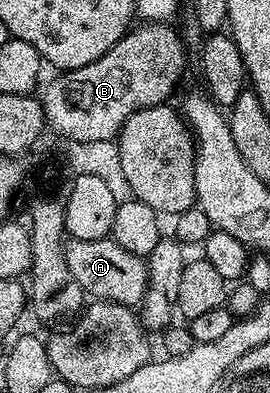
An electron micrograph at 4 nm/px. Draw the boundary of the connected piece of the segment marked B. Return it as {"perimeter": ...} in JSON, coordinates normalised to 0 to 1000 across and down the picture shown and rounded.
{"perimeter":[[[607,56],[507,64],[463,84],[393,137],[367,142],[367,153],[289,178],[248,178],[207,191],[215,198],[170,224],[167,239],[148,242],[152,285],[185,333],[230,341],[259,364],[430,354],[448,338],[448,321],[500,282],[630,257],[641,226],[670,204],[670,186],[685,188],[693,178],[689,127],[670,92],[637,64]]]}

